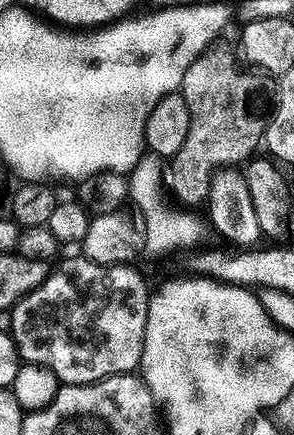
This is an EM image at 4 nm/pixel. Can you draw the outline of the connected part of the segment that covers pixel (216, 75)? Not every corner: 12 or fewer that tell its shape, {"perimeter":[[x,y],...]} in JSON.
{"perimeter":[[210,46],[186,70],[192,115],[166,182],[203,201],[216,168],[247,161],[265,121],[249,69]]}

